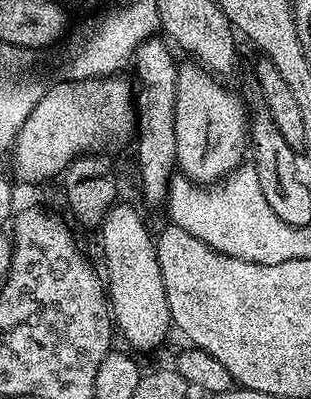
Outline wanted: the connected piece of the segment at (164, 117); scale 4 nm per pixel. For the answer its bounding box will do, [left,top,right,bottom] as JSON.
[133,36,179,204]

